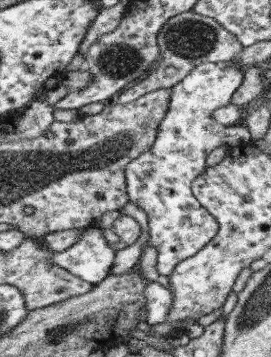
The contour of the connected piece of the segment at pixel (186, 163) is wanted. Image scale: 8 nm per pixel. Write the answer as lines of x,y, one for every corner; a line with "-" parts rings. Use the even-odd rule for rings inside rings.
211,62
202,63
197,67
194,67
194,70
185,77
185,79
176,83
172,88
170,88
170,102
164,115
164,118
160,121
157,135
155,141
153,142
152,148
145,151
145,153
139,154
137,158
133,158
127,165
125,170
126,177
126,188
128,193
128,199
136,203
143,211
146,213
149,219
149,241
145,244
152,245
158,251
158,258
156,263
157,273
159,275
165,275
165,277
170,276
173,268
184,259
192,258
200,249
203,249
209,241
215,237
215,234
218,232
218,221
213,218
208,211
195,199
195,196
192,194
192,181
196,180
207,168
206,167
206,159
207,156
214,150
217,149
220,145
227,143
230,147
237,146
243,141
247,141
249,139
250,134
246,126
241,125
240,123
235,123
232,126
225,126
223,124
219,124
213,118
211,118
211,112
218,107
225,107
225,105
229,105
231,101
231,96
243,81
245,77
245,69
243,67
239,67
234,65
233,63
225,63
225,64
215,64

